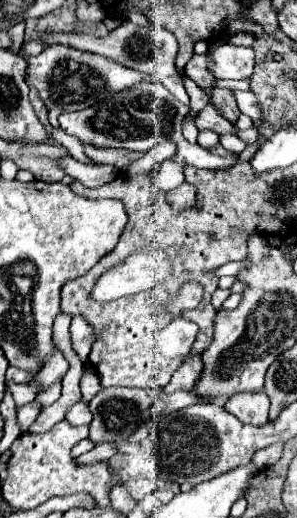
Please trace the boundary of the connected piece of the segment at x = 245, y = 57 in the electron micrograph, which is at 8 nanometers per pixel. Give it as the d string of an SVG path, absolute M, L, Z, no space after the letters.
M226 43L206 53L206 57L216 79L246 79L254 69L252 47L236 47Z

